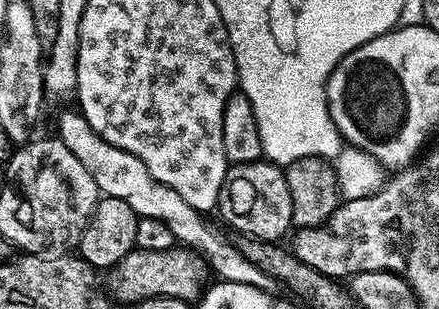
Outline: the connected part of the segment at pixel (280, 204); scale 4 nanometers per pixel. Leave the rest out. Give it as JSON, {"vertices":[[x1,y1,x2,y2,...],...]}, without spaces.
{"vertices":[[263,158,229,167,218,194,216,208,232,232,241,232,259,240,283,241,283,236,287,237,293,227,290,192,281,165]]}

